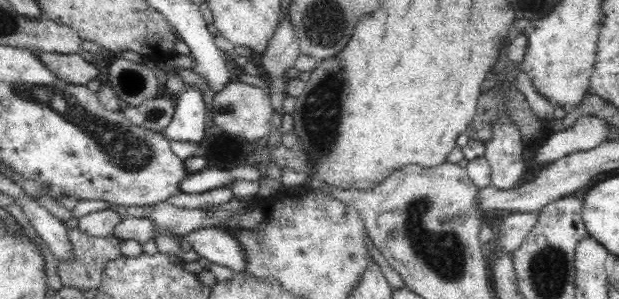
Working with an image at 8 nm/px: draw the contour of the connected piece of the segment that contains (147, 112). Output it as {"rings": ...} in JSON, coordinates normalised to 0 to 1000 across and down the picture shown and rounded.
{"rings":[[[247,324],[223,351],[197,348],[195,371],[218,421],[260,445],[279,388],[279,334]]]}

